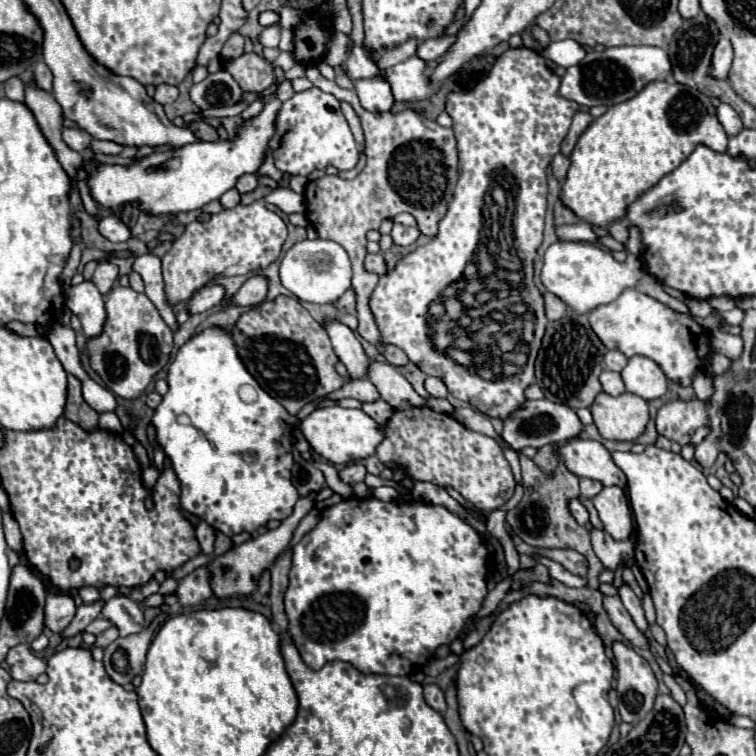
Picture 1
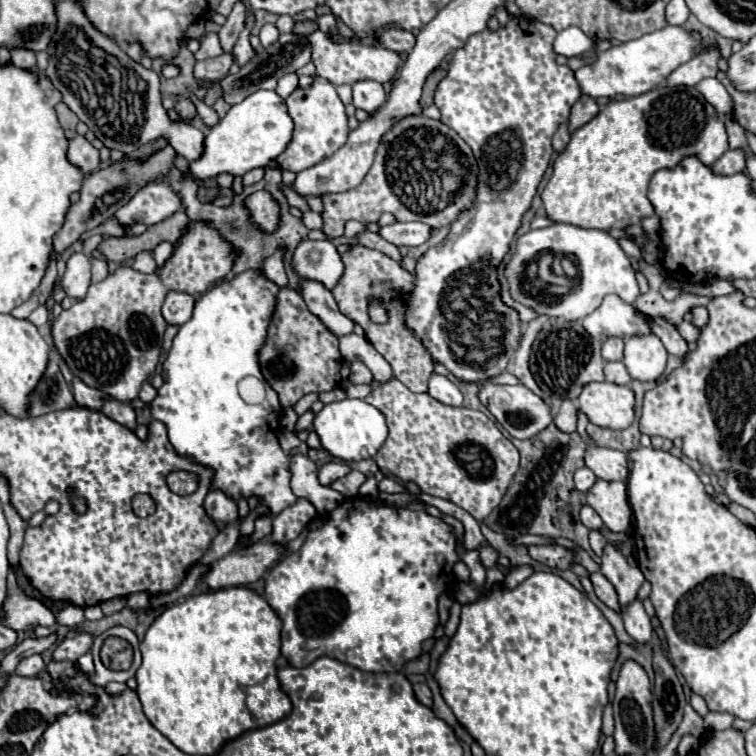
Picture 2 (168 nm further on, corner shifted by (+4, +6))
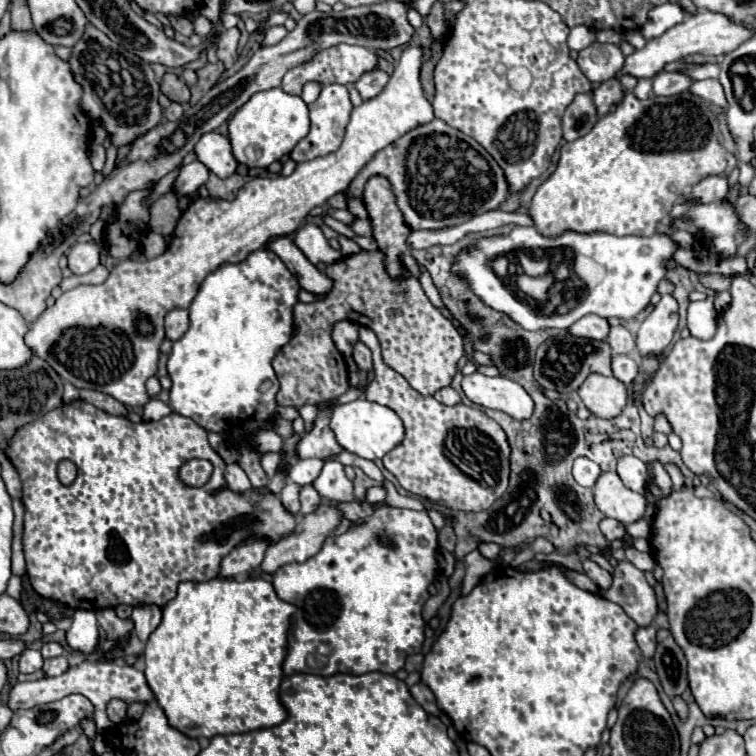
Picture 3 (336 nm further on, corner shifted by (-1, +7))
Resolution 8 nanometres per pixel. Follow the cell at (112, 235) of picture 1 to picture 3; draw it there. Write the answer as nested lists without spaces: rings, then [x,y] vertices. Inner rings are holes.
[[[195,160],[179,170],[179,176],[175,178],[171,190],[177,194],[177,198],[185,198],[195,194],[207,182],[207,178],[209,178],[209,170]]]

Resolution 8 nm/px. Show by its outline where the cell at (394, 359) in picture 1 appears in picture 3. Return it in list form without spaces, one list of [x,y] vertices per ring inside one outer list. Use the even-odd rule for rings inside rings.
[[[361,250],[359,254],[345,256],[328,265],[326,275],[333,280],[333,290],[323,300],[295,304],[293,324],[297,332],[273,358],[273,370],[281,384],[277,392],[279,406],[301,408],[303,404],[321,404],[349,390],[349,368],[345,356],[331,340],[331,328],[339,320],[365,324],[365,316],[357,314],[355,308],[367,308],[367,320],[379,320],[377,338],[381,342],[383,362],[399,372],[419,394],[429,396],[451,384],[457,362],[465,354],[461,334],[453,322],[429,302],[419,280],[409,270],[403,270],[399,278],[391,280],[383,268],[383,252]]]

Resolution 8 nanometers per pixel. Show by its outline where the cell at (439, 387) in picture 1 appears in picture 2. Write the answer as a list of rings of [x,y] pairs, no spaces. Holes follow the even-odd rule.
[[[434,373],[434,377],[430,377],[428,395],[432,395],[436,401],[440,401],[444,405],[452,405],[452,407],[462,405],[462,393],[460,393],[458,385],[436,373]]]

